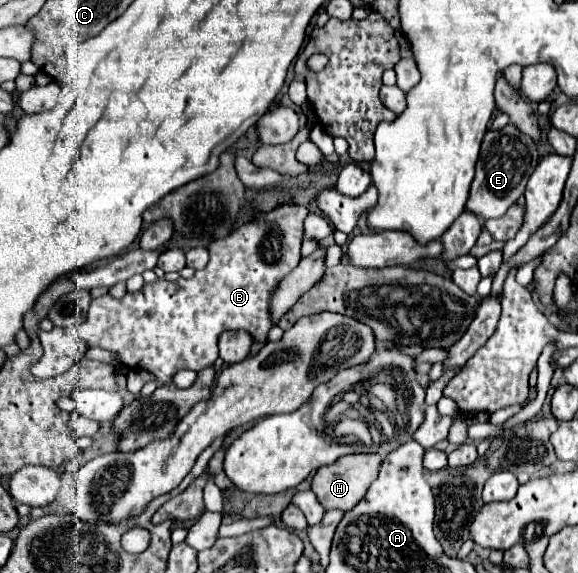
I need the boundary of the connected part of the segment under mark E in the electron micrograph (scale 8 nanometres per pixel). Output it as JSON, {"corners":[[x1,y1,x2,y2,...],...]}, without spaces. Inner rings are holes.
{"corners":[[505,125,499,131,487,131,481,155,477,161,477,173,471,183,471,193,467,199,467,209,477,213,481,219,493,219,501,217,525,191,525,185,533,173,533,169,539,163,537,145,531,137,521,133,515,125]]}

